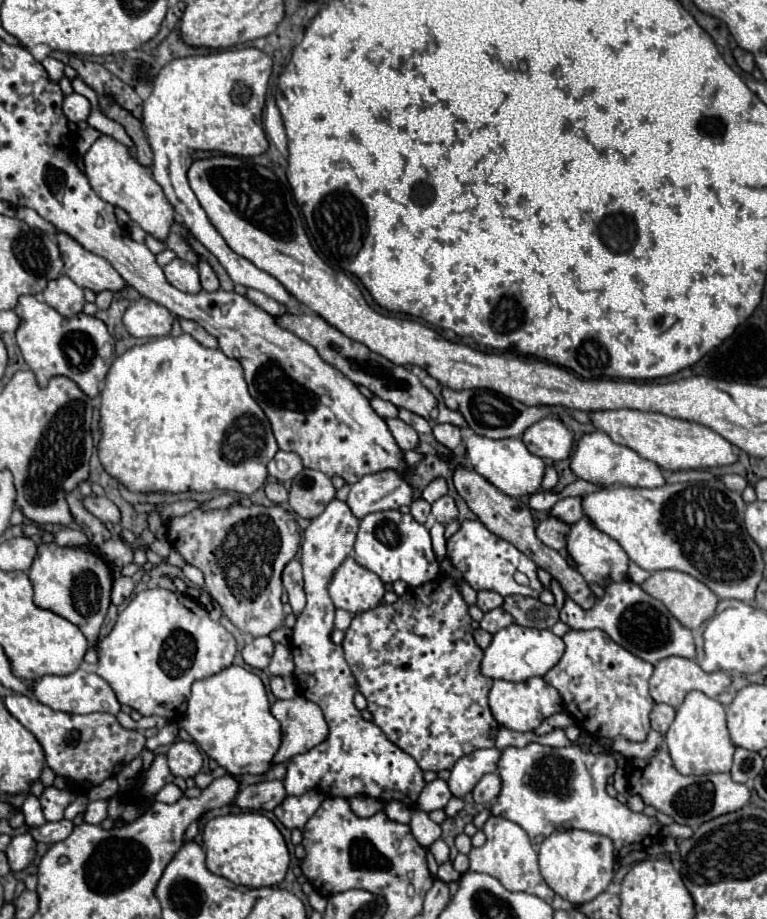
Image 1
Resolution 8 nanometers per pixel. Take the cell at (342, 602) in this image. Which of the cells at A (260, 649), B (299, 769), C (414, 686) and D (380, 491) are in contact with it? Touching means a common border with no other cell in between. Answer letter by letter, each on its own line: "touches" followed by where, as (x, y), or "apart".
A: apart
B: touches (331, 578)
C: touches (367, 609)
D: apart

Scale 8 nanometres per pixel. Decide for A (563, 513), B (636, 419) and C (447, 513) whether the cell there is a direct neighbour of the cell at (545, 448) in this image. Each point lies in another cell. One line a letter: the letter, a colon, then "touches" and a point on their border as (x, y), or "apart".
A: apart
B: apart
C: apart

